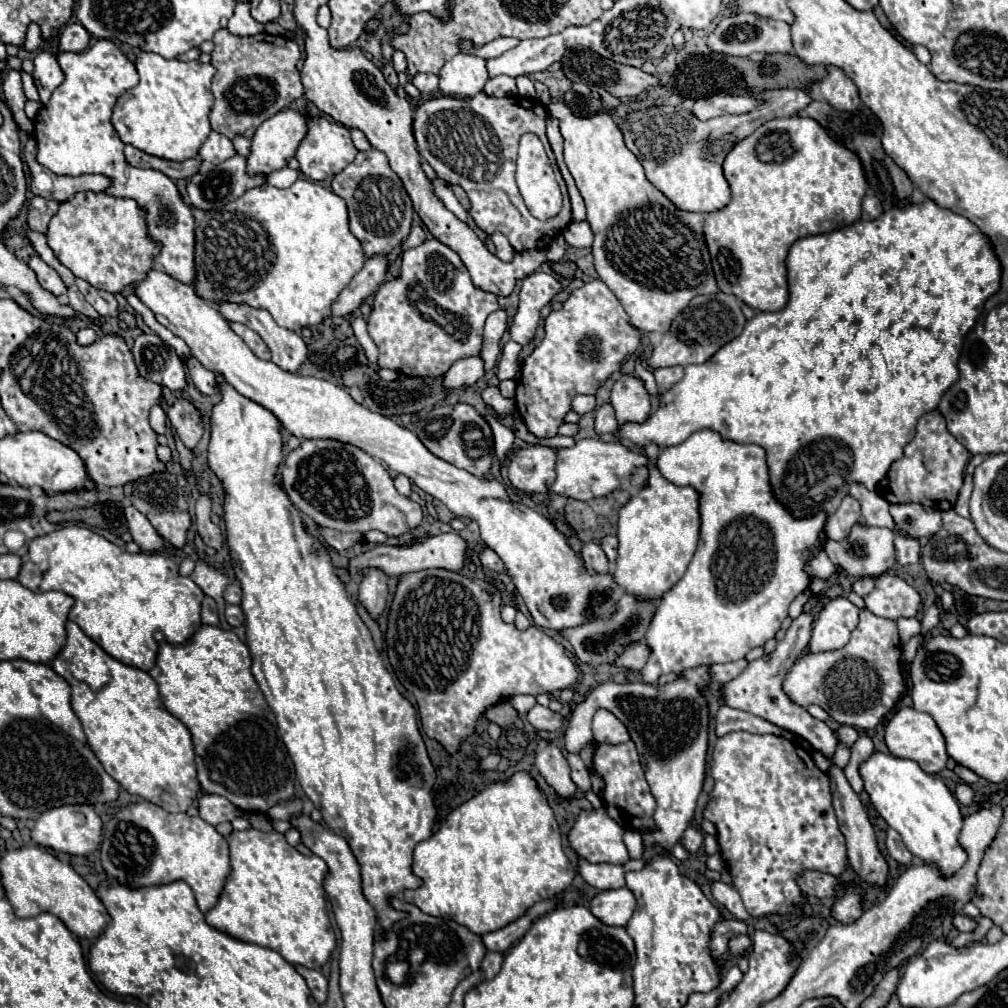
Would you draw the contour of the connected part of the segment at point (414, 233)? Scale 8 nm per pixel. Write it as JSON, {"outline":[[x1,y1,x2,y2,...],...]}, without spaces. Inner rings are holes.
{"outline":[[413,226,411,232,409,232,409,236,407,236,407,240,403,242,403,248,401,250,405,252,409,248,415,248,415,246,423,244,423,242,425,242,425,230,421,226]]}

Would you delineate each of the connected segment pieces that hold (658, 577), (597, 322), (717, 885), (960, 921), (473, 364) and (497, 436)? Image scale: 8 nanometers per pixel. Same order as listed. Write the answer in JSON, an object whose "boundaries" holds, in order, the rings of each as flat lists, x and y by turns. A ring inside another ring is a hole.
{"boundaries":[[[645,446,651,458,647,486,619,510,619,556,613,572,615,582,641,598,661,598,687,570,699,540,699,492,693,486,675,486,667,482,653,466,655,450]],[[591,280,581,288,573,290,571,296,563,302,563,308,551,312,545,320,545,338,533,350,531,356,523,360,521,378,517,382,515,406,527,426,527,430,535,438,553,438,557,436,557,428,563,424,565,414,571,410,571,402,577,394,595,394,603,382,617,374,623,362,641,346,641,332,631,326,627,312,615,298,615,294,601,282]],[[713,882,713,898,723,904,737,920,747,920,749,914,741,902,741,896,735,888,735,884,725,884,725,882]],[[959,914,953,918,953,926,959,930,959,932,973,932,977,928,977,922,965,914]],[[481,356,475,358,463,358,455,362,445,374,443,374,443,390,459,390,473,386,481,376,485,374,483,370,483,360]],[[487,414,487,416,485,416,485,420,489,422,489,426,491,426,491,430,493,430,495,454,497,454,497,458,503,462,503,460,505,460,505,456,507,456,507,452,509,452,509,448,511,448,511,444,513,444,515,434,513,434,511,430,507,430,507,428,499,422,499,418,497,418,495,414]]]}

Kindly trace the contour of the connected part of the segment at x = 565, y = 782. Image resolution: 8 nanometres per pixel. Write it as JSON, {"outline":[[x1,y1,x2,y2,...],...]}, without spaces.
{"outline":[[539,740,535,750,535,768,559,796,573,798,575,784,571,782,571,776,569,776,567,758,559,748,555,748,547,740]]}

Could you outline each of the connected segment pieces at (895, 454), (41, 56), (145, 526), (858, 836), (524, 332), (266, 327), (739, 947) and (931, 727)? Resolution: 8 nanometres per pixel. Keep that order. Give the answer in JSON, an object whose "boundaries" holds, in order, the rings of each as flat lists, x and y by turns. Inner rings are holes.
{"boundaries":[[[931,198,921,204,893,206,875,220,857,220,849,226,837,228,833,232,805,236,797,240,787,256,787,276,789,276,789,302,779,312,759,312,743,328,741,336,733,338,705,364,691,364,685,368,685,376,667,394,661,396,659,408,643,424,621,426,619,436,631,440,635,446,643,448,653,442,659,448,675,446,685,442,695,430,711,428,723,438,739,444,759,444,767,450,767,464,771,474,771,484,775,496,797,516,813,516,817,512,833,514,839,502,847,496,849,484,859,480,869,490,887,474,891,462,903,458,903,448,915,436,915,424,919,416,937,408,943,392,959,378,957,363,963,338,973,328,981,306,989,296,993,296,1001,286,1001,262,993,250,991,240,965,216,959,216,947,208,937,206]],[[39,52,35,58,35,70,33,70,33,80,35,80,35,86,39,90,39,96,41,96,41,102,47,104,53,90,61,86,61,82,65,80,63,76,63,70,57,62,57,56,51,54,51,52]],[[133,506,125,508,125,518,129,522,129,532,133,540,141,546,145,552,159,552,163,548,163,538,155,532,151,522]],[[831,764,831,768,827,770,829,778,831,778,831,794,833,794,833,808,839,820,839,830,847,840,847,858,849,864,853,866,853,870,867,882,871,884,885,884,887,880,887,862,881,856,879,848,877,848,877,840,875,840,875,830,867,818,867,812,859,800,859,796,851,790,843,770,837,764]],[[533,272,523,280,519,292,519,308,509,330,511,340,527,344,535,336,541,308,547,306,559,290,559,280,547,272]],[[221,302,217,308,229,322,239,322,255,330,269,346,273,356,271,360,279,368,299,372,301,364,307,358,307,344,299,334,277,326,277,322,271,318,271,314,267,314,267,310,257,310,251,306,235,306,229,302]],[[739,936,739,938,733,938,733,940,729,942,729,948,731,948,733,954,745,954,749,946,751,946,749,936]],[[899,708,891,716,891,720,885,726,885,744,893,756,915,760,927,774,939,774,949,760,947,748,945,748,945,738,941,734,939,726,935,724,935,720,929,714,919,712,915,708]]]}

